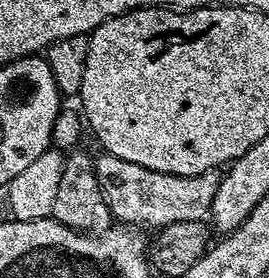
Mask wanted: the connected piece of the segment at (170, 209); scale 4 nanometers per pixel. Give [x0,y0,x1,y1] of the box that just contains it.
[95,153,220,228]

